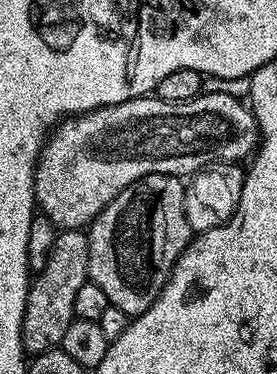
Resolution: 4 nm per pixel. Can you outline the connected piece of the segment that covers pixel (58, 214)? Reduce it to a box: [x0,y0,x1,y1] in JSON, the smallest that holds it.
[36,91,260,230]

